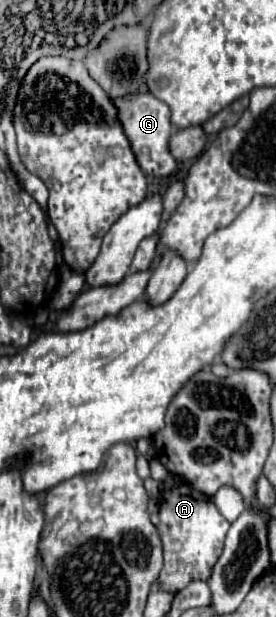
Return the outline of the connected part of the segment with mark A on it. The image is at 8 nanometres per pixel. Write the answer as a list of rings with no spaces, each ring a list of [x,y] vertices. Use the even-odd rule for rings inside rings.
[[[179,484],[173,490],[163,492],[159,508],[159,534],[163,540],[163,570],[159,576],[159,588],[165,592],[179,592],[193,580],[209,580],[219,554],[223,552],[223,540],[229,530],[229,522],[219,514],[213,498],[199,494],[193,486]]]

